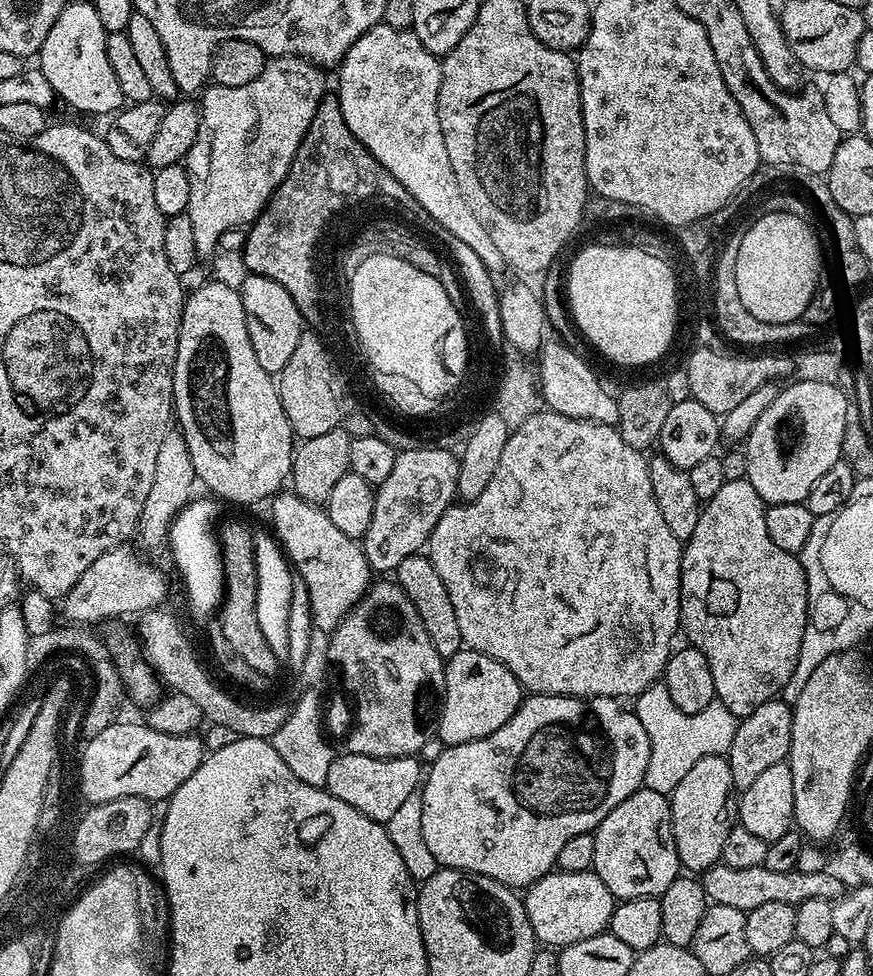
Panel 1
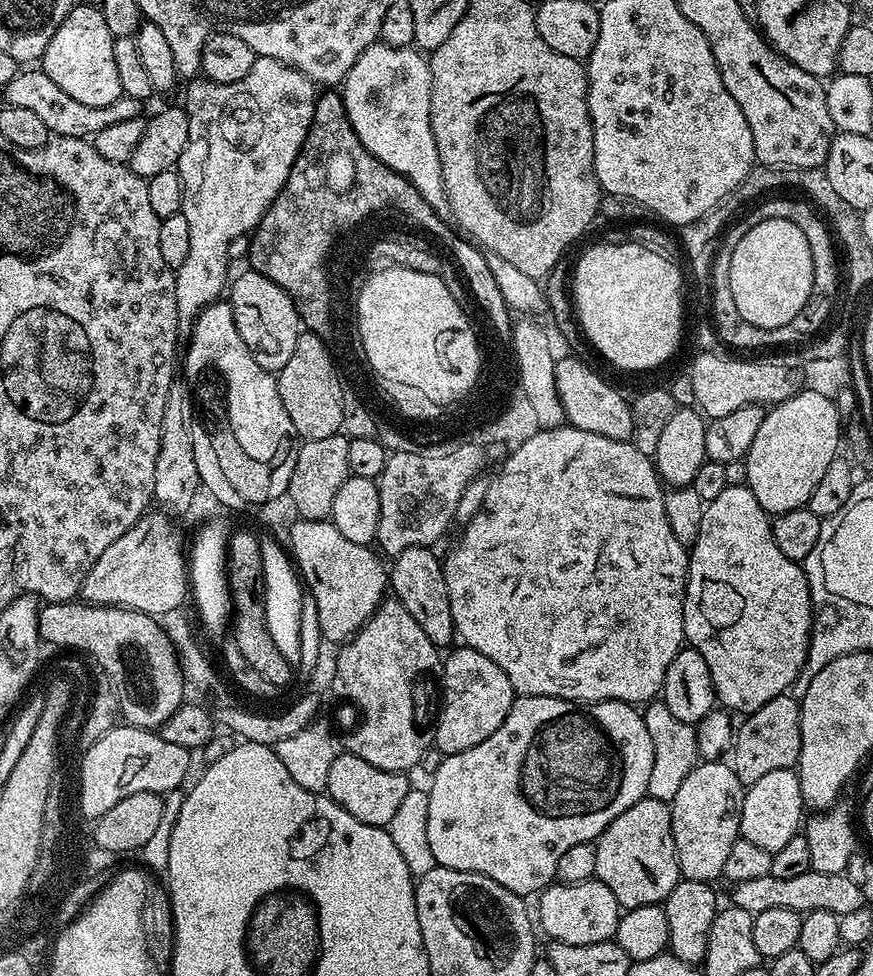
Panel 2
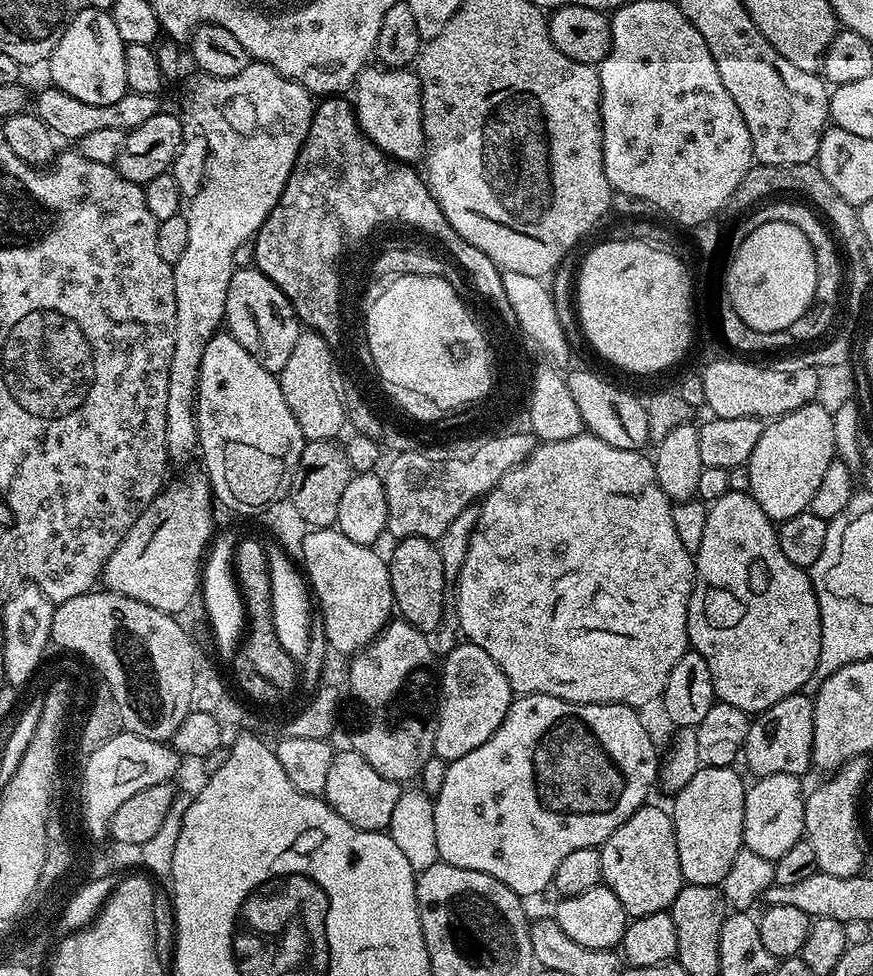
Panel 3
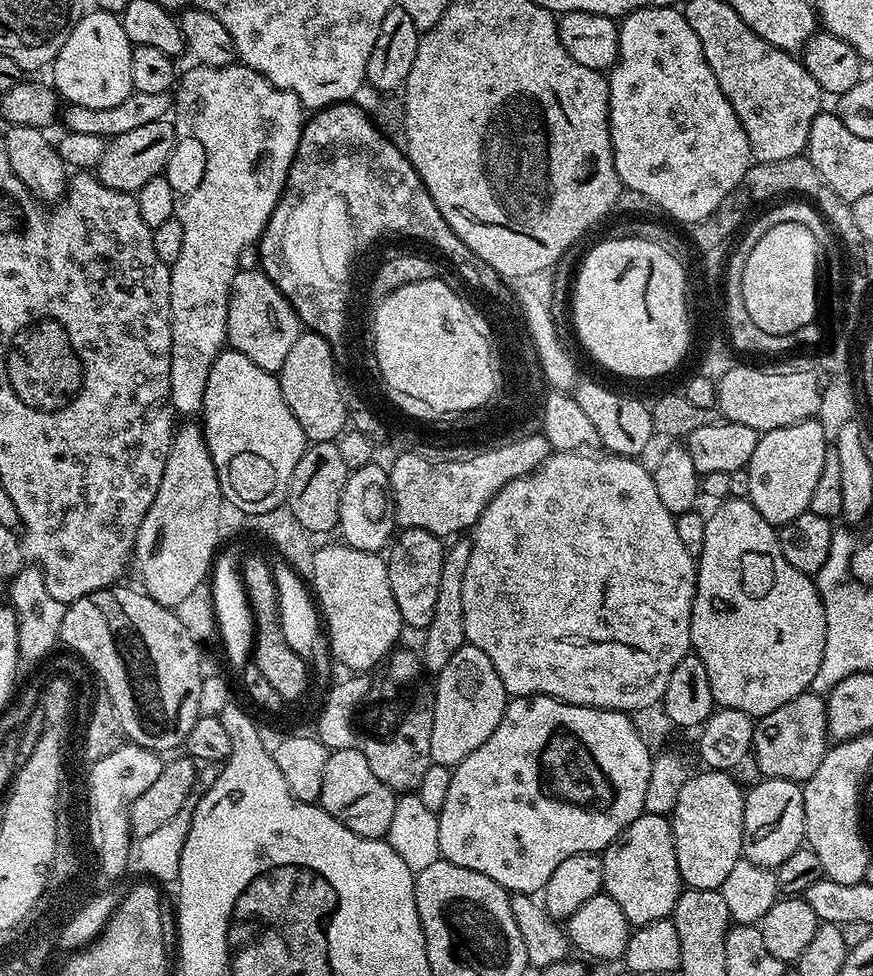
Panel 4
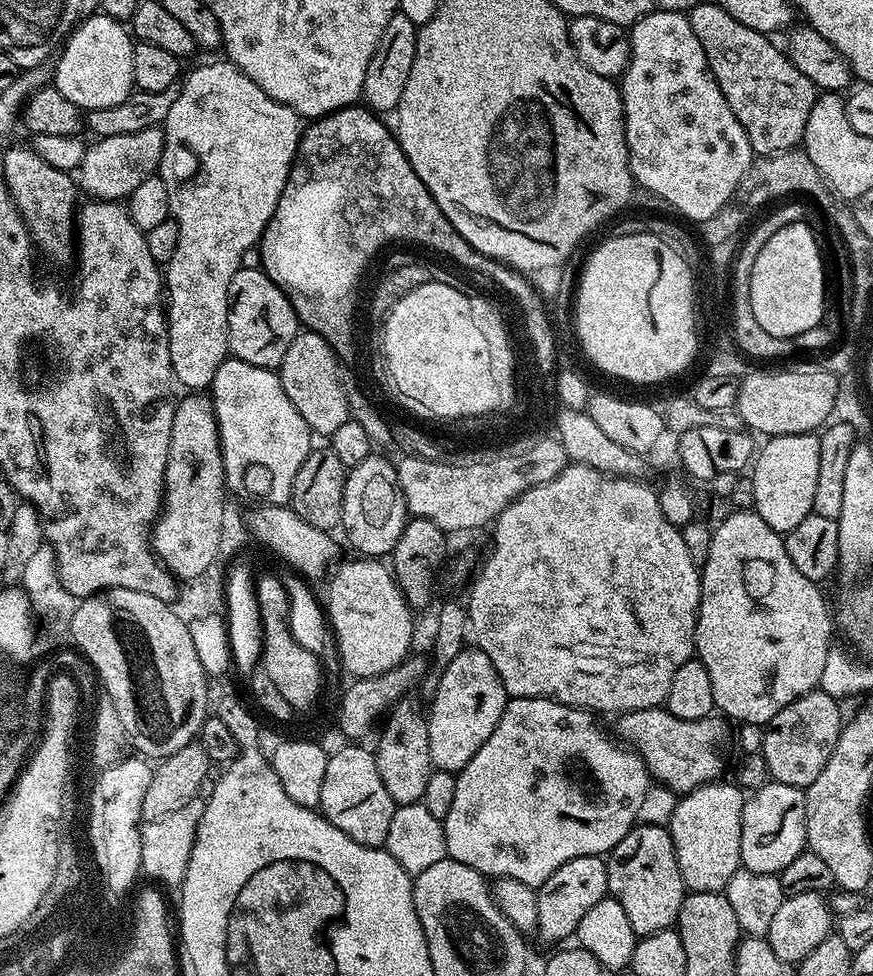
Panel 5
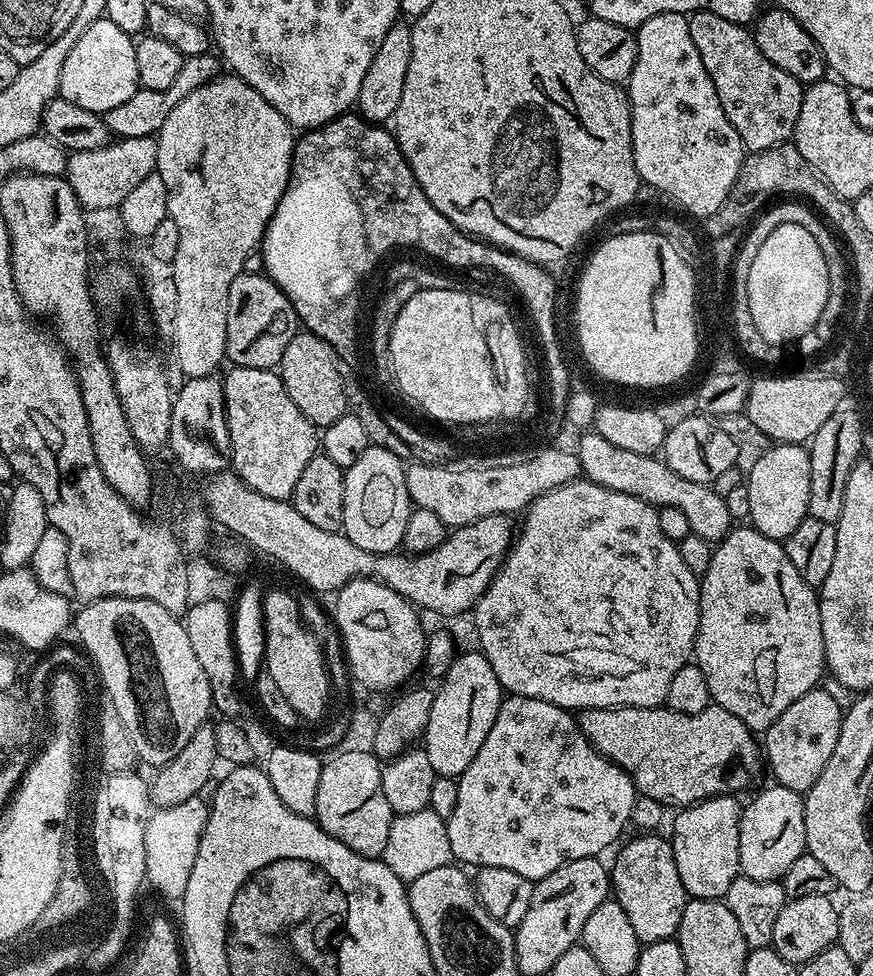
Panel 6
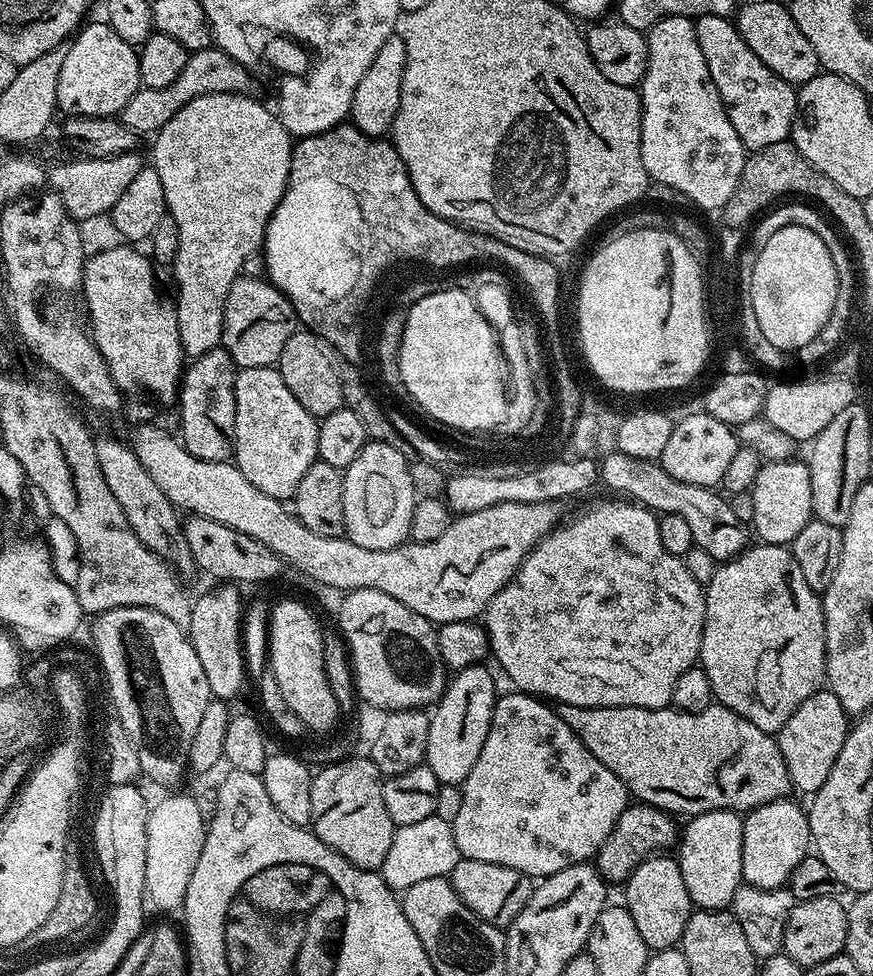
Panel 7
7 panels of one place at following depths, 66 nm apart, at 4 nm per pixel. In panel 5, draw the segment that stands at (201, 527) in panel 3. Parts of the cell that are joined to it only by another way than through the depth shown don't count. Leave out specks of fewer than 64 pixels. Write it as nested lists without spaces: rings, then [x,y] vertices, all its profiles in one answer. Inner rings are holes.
[[[188,394],[176,405],[174,426],[170,426],[170,454],[166,458],[164,503],[152,525],[150,543],[156,559],[183,582],[202,572],[204,560],[212,562],[218,552],[217,541],[222,512],[226,505],[224,467],[220,435],[212,398],[208,394]]]

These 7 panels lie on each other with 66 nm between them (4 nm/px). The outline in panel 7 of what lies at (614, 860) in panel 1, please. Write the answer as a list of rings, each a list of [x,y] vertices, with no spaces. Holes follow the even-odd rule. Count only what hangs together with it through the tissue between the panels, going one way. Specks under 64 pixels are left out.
[[[653,854],[646,857],[622,884],[622,903],[630,918],[634,918],[634,926],[638,926],[642,942],[646,942],[652,952],[677,947],[686,930],[686,922],[694,911],[690,890],[686,890],[686,882],[682,882],[679,859],[675,855],[668,855],[672,854]]]

